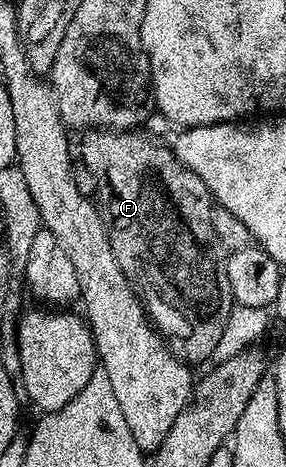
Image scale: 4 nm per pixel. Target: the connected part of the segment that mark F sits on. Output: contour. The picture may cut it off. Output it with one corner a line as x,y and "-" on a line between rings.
92,129
83,137
86,138
82,141
80,161
96,175
96,204
100,219
106,224
108,243
112,243
112,255
116,255
124,275
132,279
154,328
162,334
171,351
187,363
209,362
235,304
228,287
228,253
222,248
212,221
216,202
204,179
184,167
174,157
169,144
145,132

